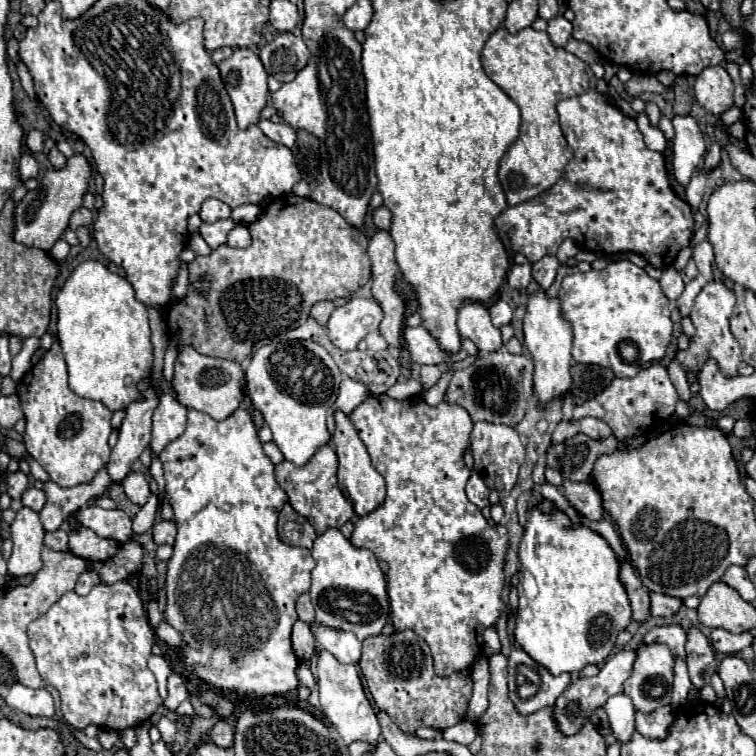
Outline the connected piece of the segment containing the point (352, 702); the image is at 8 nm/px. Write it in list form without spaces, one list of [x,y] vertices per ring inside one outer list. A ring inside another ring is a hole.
[[[320,650],[318,654],[318,690],[320,690],[320,708],[330,720],[330,724],[336,728],[336,732],[342,736],[346,744],[352,742],[378,742],[380,738],[380,724],[376,718],[376,712],[370,704],[370,700],[364,694],[360,672],[354,664],[340,664],[330,652]]]

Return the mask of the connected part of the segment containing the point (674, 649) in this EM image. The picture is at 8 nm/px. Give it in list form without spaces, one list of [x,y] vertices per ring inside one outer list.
[[[672,624],[672,626],[656,626],[656,628],[652,628],[644,636],[644,644],[654,644],[654,642],[666,644],[670,648],[672,656],[678,656],[678,658],[686,660],[686,650],[684,650],[686,630],[682,626]]]

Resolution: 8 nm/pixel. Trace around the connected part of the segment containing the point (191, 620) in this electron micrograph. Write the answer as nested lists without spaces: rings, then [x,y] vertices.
[[[238,408],[230,418],[218,422],[218,420],[212,420],[204,412],[188,410],[188,426],[186,426],[184,434],[178,436],[176,440],[172,440],[160,452],[160,460],[164,464],[168,502],[174,508],[174,522],[176,522],[176,528],[178,528],[176,542],[174,542],[174,554],[168,560],[168,572],[166,572],[166,608],[164,608],[164,618],[166,618],[166,622],[170,626],[174,626],[180,632],[180,636],[184,640],[184,646],[176,648],[180,662],[184,664],[186,670],[190,670],[202,682],[214,686],[216,690],[222,690],[224,698],[228,698],[230,702],[240,698],[238,690],[246,698],[260,698],[260,696],[270,696],[270,694],[286,694],[286,692],[298,688],[296,668],[298,668],[300,660],[296,660],[296,654],[292,652],[290,632],[292,632],[294,622],[298,620],[296,600],[298,600],[300,594],[308,592],[308,588],[310,588],[310,570],[314,568],[314,560],[312,560],[312,554],[310,554],[308,548],[288,546],[288,544],[284,544],[278,538],[278,530],[276,530],[278,514],[280,514],[280,508],[288,502],[288,496],[278,486],[278,482],[274,480],[274,464],[270,462],[270,458],[262,450],[262,442],[258,438],[258,430],[254,426],[252,416],[246,410]]]

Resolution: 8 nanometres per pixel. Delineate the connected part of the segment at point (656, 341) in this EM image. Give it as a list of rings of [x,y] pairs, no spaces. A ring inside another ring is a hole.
[[[629,260],[613,261],[604,270],[576,272],[562,280],[558,294],[562,316],[570,322],[574,340],[572,340],[572,358],[580,364],[598,364],[610,368],[618,378],[632,378],[638,370],[652,360],[662,360],[666,348],[672,340],[672,320],[670,320],[670,300],[660,290],[658,280],[650,278],[646,270]]]

